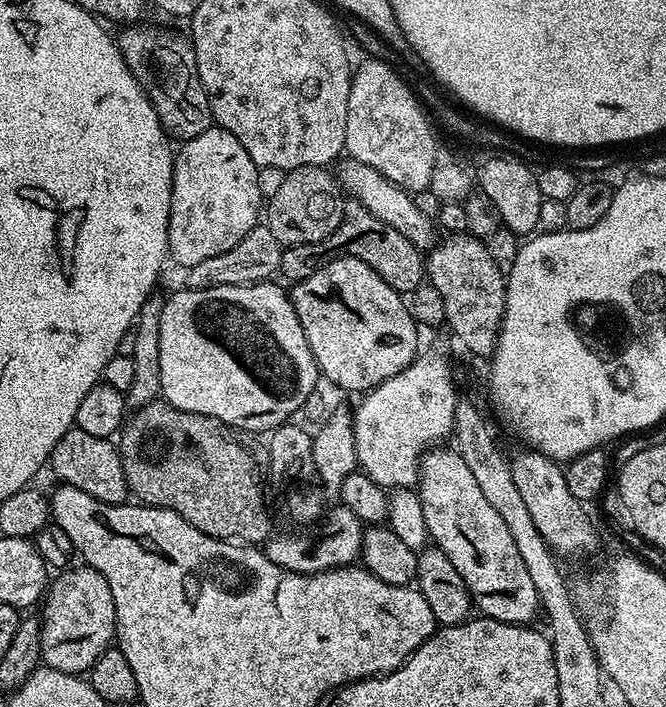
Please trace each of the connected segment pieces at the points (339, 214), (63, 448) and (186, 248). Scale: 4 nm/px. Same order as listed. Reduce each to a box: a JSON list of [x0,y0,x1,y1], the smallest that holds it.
[[266,166,345,246],[50,427,129,504],[168,127,262,270]]

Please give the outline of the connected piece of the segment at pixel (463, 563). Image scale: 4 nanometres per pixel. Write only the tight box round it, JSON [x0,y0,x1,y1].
[418,446,541,625]

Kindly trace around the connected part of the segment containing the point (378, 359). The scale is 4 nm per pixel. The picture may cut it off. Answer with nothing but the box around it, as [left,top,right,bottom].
[291,256,421,394]

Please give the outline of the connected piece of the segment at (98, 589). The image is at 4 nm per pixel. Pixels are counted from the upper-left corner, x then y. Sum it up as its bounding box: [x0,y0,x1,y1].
[40,566,116,676]

